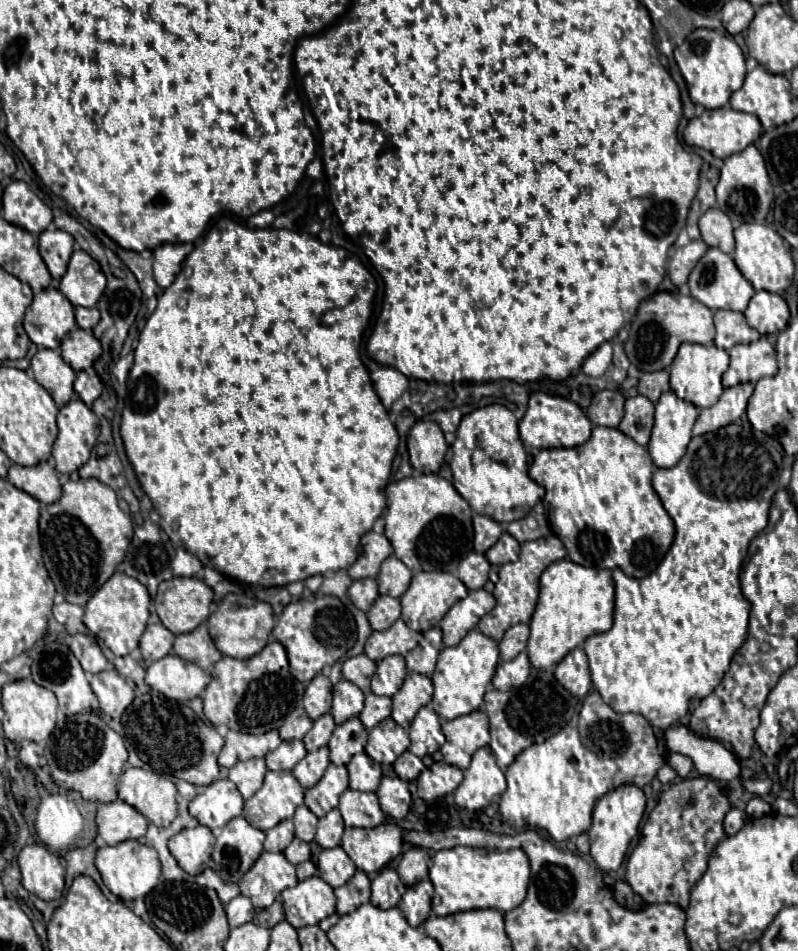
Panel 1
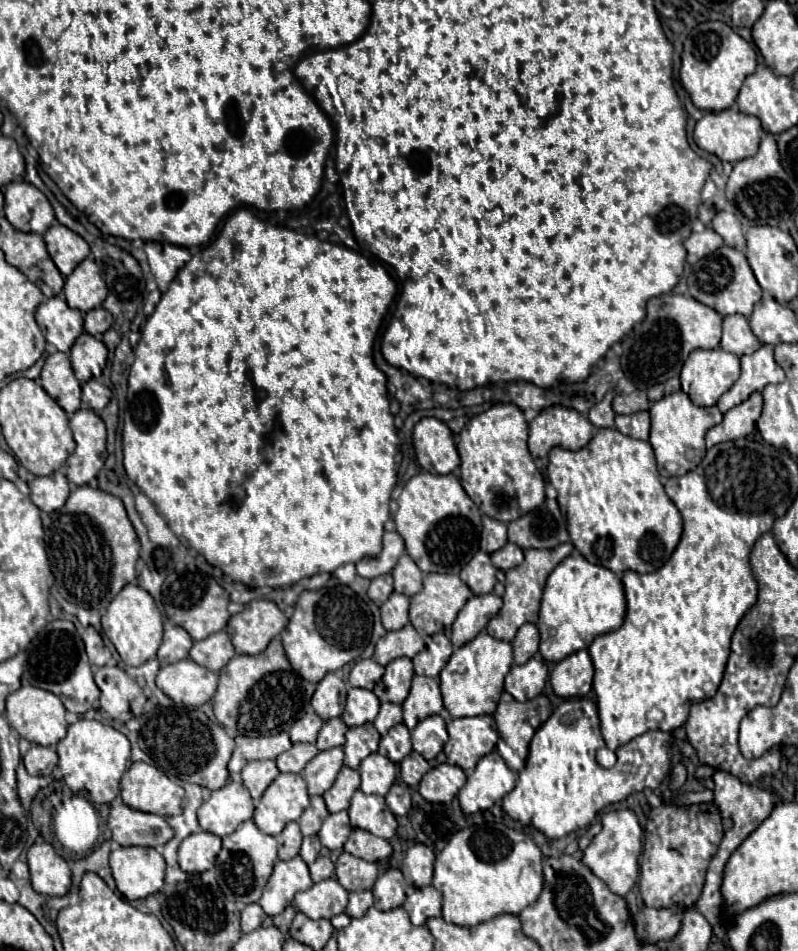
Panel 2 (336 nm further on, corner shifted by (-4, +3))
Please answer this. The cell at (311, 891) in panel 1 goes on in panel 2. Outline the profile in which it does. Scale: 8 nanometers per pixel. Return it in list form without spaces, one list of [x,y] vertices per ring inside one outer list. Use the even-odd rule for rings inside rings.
[[[331,877],[313,883],[307,891],[299,891],[295,895],[295,907],[309,919],[331,919],[345,911],[347,891]]]

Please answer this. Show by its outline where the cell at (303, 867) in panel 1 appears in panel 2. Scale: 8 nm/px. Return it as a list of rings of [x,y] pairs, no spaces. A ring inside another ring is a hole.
[[[317,857],[317,861],[313,861],[313,865],[309,865],[309,871],[311,871],[311,879],[317,883],[317,881],[333,877],[335,865],[329,857]]]

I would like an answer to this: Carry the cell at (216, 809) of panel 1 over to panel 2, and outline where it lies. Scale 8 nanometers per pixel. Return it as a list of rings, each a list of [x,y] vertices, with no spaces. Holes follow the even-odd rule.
[[[229,781],[211,793],[211,797],[199,807],[197,817],[201,829],[225,837],[231,835],[243,821],[253,817],[253,799],[243,783]]]

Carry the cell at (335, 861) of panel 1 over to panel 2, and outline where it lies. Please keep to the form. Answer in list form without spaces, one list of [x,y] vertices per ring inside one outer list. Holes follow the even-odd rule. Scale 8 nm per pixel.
[[[343,851],[335,863],[335,875],[347,891],[371,889],[377,879],[377,865]]]

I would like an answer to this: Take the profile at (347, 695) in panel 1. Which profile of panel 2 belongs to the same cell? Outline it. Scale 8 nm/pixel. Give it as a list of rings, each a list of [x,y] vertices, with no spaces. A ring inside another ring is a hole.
[[[349,689],[345,699],[343,721],[347,727],[371,723],[379,713],[379,699],[369,689]]]

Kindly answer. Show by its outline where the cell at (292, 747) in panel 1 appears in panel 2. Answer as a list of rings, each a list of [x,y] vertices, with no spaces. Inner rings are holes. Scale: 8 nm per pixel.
[[[295,743],[289,751],[277,757],[277,767],[283,773],[301,773],[317,753],[317,747],[311,743]]]

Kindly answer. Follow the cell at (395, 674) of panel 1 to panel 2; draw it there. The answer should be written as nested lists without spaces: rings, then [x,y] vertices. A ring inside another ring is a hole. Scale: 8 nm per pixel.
[[[397,657],[385,667],[381,681],[375,685],[375,695],[381,703],[403,703],[413,677],[413,663],[409,657]]]

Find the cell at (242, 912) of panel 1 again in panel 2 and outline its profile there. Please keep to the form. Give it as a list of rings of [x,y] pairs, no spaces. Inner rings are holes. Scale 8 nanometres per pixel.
[[[259,903],[245,905],[245,909],[241,911],[241,931],[243,933],[249,933],[249,931],[261,927],[263,919],[265,919],[265,911],[261,909]]]

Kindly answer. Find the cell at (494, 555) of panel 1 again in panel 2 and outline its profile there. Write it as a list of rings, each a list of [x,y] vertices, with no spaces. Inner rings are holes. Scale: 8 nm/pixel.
[[[507,543],[499,551],[491,553],[491,561],[493,561],[493,565],[497,569],[507,571],[507,569],[513,569],[513,567],[517,567],[517,565],[523,563],[523,551],[515,543]]]

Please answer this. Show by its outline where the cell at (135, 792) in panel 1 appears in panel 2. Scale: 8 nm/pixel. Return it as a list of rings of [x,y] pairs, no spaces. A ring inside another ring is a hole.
[[[133,763],[121,779],[121,797],[131,809],[161,817],[179,815],[183,811],[183,793],[185,791],[163,771],[147,763]]]

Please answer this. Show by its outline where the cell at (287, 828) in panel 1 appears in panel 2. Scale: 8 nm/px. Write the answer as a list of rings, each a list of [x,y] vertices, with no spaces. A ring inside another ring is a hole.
[[[297,823],[285,825],[285,829],[277,835],[277,843],[279,843],[279,859],[287,861],[287,859],[295,857],[295,855],[299,853],[301,839],[303,839],[303,835],[301,835]]]

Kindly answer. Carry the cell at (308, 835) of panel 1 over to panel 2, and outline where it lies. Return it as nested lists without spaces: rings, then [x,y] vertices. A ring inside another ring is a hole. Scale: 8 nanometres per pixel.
[[[311,797],[311,805],[303,811],[303,815],[299,817],[299,827],[301,827],[301,833],[307,837],[307,835],[317,835],[319,829],[321,829],[321,823],[325,821],[325,817],[329,815],[327,807],[325,807],[325,801],[323,797]]]

